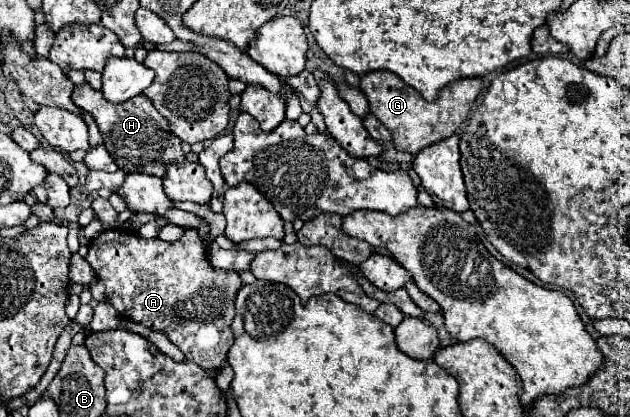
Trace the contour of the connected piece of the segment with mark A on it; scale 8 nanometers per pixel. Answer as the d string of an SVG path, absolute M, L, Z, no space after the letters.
M107 229L89 243L87 261L93 267L97 279L105 283L105 297L121 317L141 323L153 331L163 331L169 341L175 343L185 353L185 357L197 363L201 369L221 367L229 347L233 345L229 323L235 315L233 299L243 281L237 271L211 267L207 261L207 249L199 239L197 229L187 229L185 235L173 243L165 243L161 239L145 239L137 233Z

